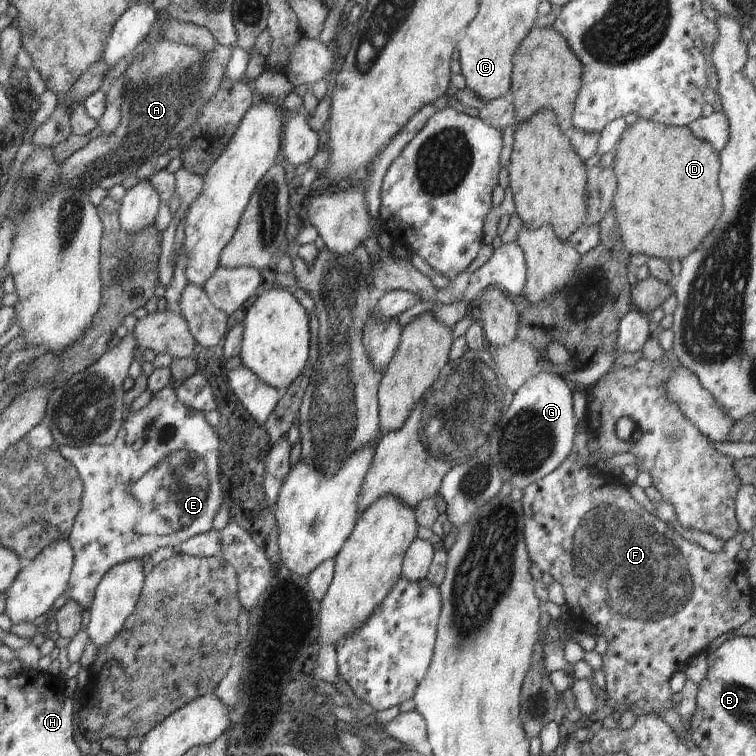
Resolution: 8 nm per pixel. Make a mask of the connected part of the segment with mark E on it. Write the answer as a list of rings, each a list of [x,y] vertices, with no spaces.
[[[166,386],[163,390],[154,393],[148,405],[144,406],[140,411],[126,411],[123,424],[113,444],[103,446],[91,445],[86,447],[59,446],[59,454],[74,466],[83,483],[81,508],[76,516],[75,524],[72,526],[72,531],[68,539],[74,554],[74,563],[68,587],[65,591],[66,596],[82,608],[82,612],[88,610],[92,605],[98,584],[100,584],[106,572],[114,566],[133,559],[141,561],[145,556],[152,555],[160,548],[166,548],[167,546],[176,550],[181,543],[213,530],[214,518],[216,518],[218,511],[224,505],[224,488],[222,482],[220,482],[221,439],[221,432],[208,424],[204,413],[187,408],[177,398],[174,386]]]

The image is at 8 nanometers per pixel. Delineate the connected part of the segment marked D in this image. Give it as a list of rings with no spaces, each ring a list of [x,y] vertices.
[[[638,118],[625,129],[610,168],[617,179],[613,197],[615,220],[621,242],[629,254],[643,253],[668,263],[674,259],[682,261],[704,241],[720,217],[722,194],[717,182],[721,168],[719,154],[694,136],[689,127],[669,126]]]

